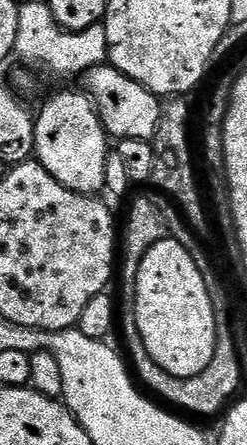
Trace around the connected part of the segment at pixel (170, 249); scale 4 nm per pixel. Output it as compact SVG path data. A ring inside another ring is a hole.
M160 238L148 248L145 258L141 258L141 266L137 270L135 313L137 330L145 342L145 350L151 355L153 362L169 370L169 374L177 378L193 378L204 372L209 362L213 362L213 354L219 341L214 303L199 263L193 258L193 254L189 254L189 250L185 250L185 246L181 246L181 242L173 238Z

